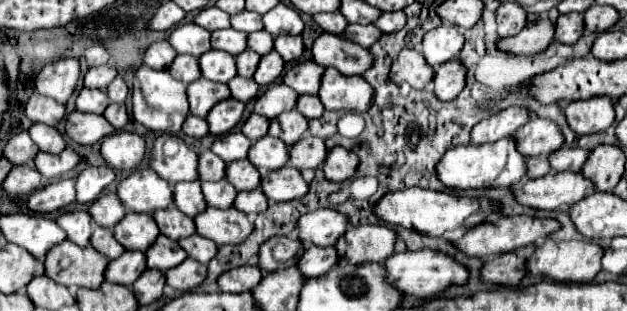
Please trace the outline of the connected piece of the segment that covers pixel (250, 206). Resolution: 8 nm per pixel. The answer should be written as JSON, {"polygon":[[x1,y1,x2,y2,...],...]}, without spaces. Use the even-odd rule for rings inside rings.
{"polygon":[[254,189,254,191,242,191,238,193,236,201,234,201,234,207,242,213,246,213,248,217,254,217,262,211,266,211,268,207,268,199,266,195,262,193,262,189]]}

